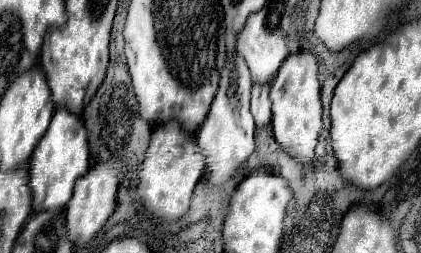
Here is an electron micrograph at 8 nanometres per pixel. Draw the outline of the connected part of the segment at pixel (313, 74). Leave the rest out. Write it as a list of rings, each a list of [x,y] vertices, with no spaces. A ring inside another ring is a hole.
[[[291,53],[271,85],[271,103],[273,103],[273,135],[275,141],[287,151],[291,157],[313,159],[313,151],[317,145],[317,137],[323,129],[321,123],[321,99],[319,99],[321,83],[319,83],[319,67],[311,53]]]

